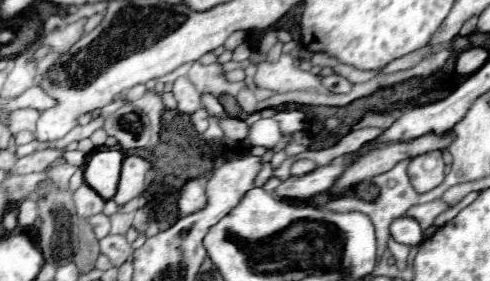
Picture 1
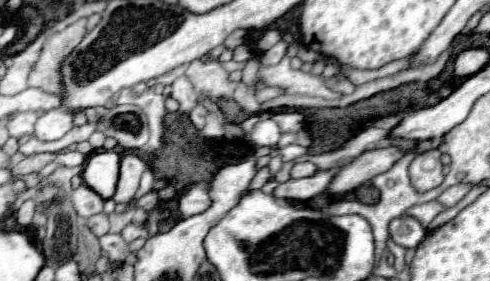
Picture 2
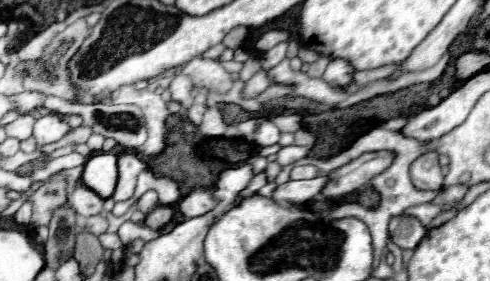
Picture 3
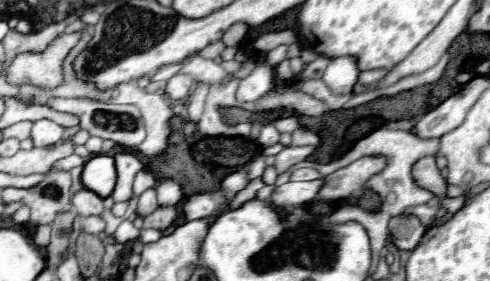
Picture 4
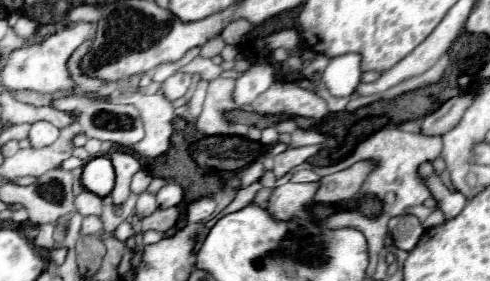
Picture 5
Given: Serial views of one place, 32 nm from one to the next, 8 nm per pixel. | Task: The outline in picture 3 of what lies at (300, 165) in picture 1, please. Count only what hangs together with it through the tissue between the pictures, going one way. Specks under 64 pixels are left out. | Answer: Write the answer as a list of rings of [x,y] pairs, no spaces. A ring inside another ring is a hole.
[[[294,166],[290,178],[292,180],[310,180],[312,176],[318,176],[320,172],[314,166]]]

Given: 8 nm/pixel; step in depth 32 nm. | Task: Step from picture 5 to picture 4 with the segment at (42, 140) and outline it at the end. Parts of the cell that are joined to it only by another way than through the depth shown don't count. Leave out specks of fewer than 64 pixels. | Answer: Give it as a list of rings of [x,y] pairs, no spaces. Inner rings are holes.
[[[38,120],[34,122],[34,128],[32,128],[32,142],[36,148],[40,146],[52,146],[54,142],[60,140],[64,128],[50,122],[50,120]]]

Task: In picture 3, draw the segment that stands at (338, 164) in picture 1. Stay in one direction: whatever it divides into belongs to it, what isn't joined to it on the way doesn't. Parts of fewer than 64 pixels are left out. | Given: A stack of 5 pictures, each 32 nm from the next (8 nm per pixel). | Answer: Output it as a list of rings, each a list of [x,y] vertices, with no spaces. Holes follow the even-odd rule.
[[[318,176],[312,180],[298,180],[298,182],[290,180],[274,190],[272,200],[288,202],[288,204],[306,204],[320,194],[320,190],[324,188],[326,182],[328,182],[326,176]]]

